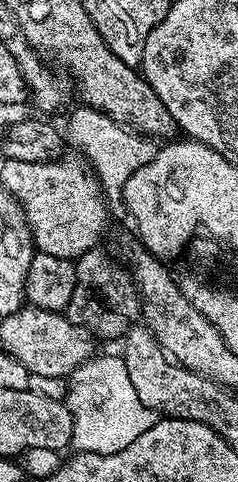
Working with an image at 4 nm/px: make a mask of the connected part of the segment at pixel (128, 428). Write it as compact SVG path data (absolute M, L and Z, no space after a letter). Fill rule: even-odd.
M93 355L88 358L88 362L72 372L67 382L66 404L74 419L71 448L76 453L110 454L122 451L122 447L130 447L138 435L150 431L158 419L158 414L146 407L142 399L138 399L130 383L123 356Z

